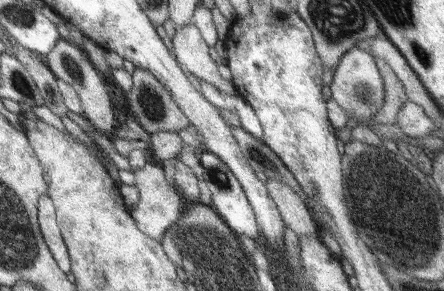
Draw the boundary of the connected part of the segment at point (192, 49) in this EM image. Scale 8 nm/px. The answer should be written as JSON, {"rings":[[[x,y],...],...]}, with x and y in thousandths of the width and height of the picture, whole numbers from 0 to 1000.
{"rings":[[[439,79],[396,100],[387,137],[396,199],[437,265],[466,278],[518,326],[538,326],[525,278],[509,278],[498,261],[493,216],[473,196],[473,158],[459,141]]]}

